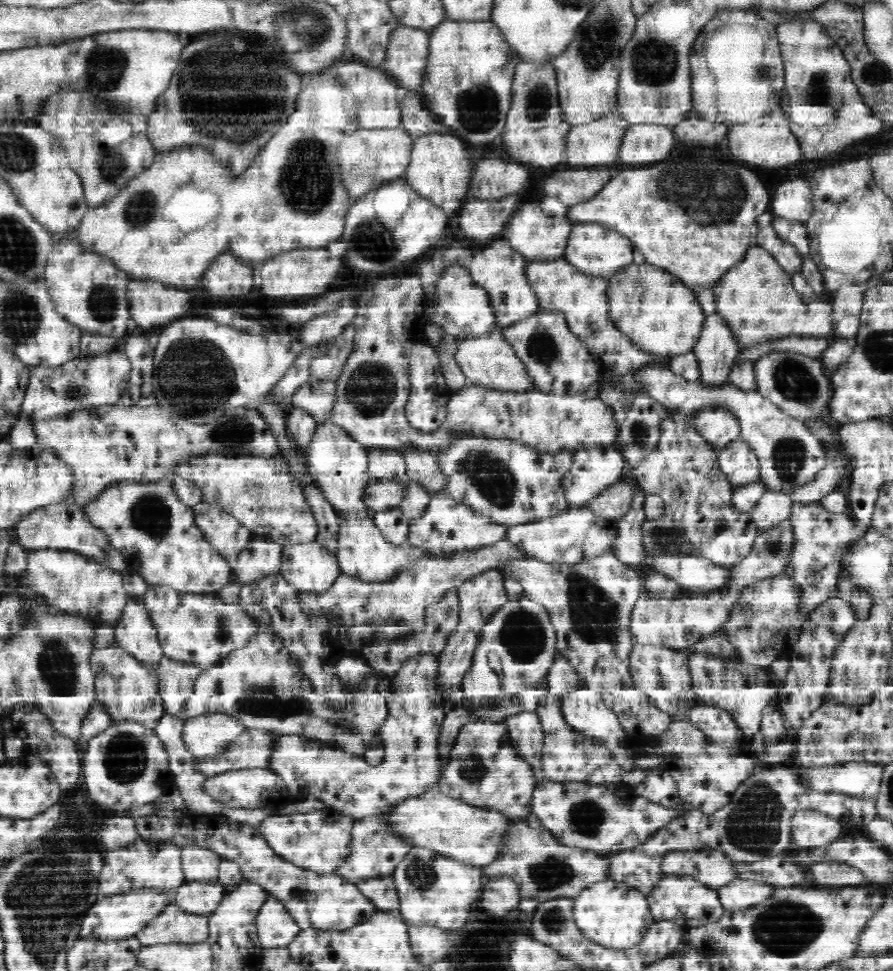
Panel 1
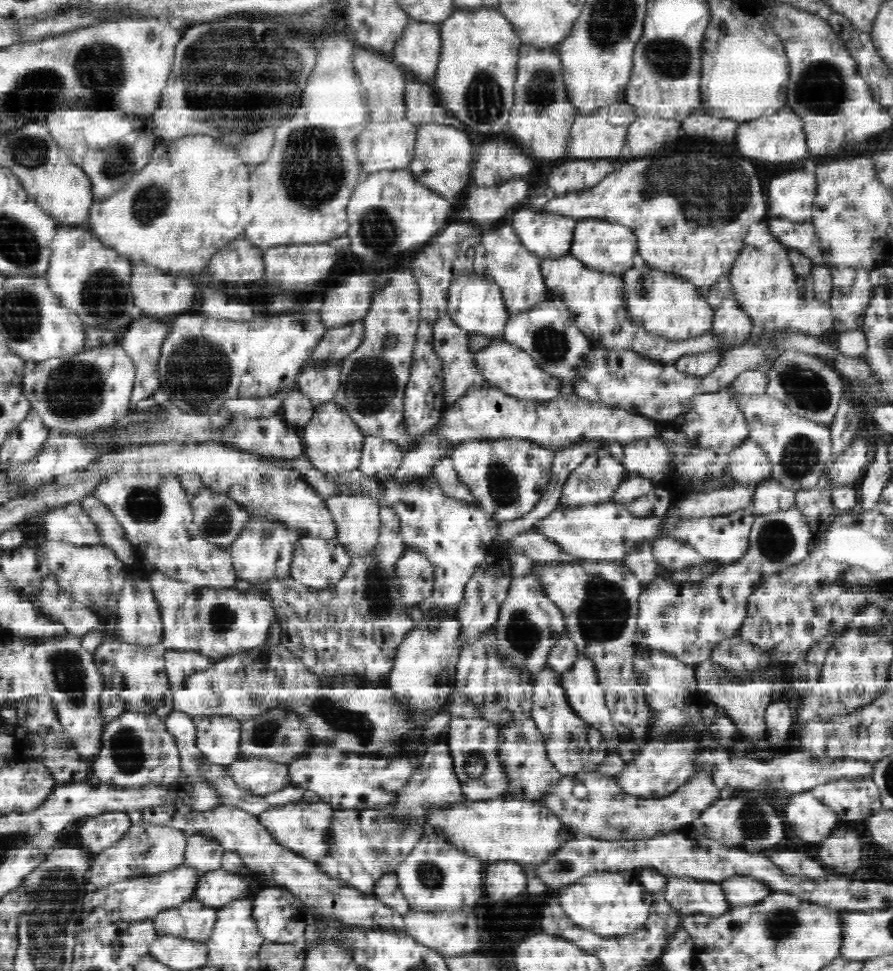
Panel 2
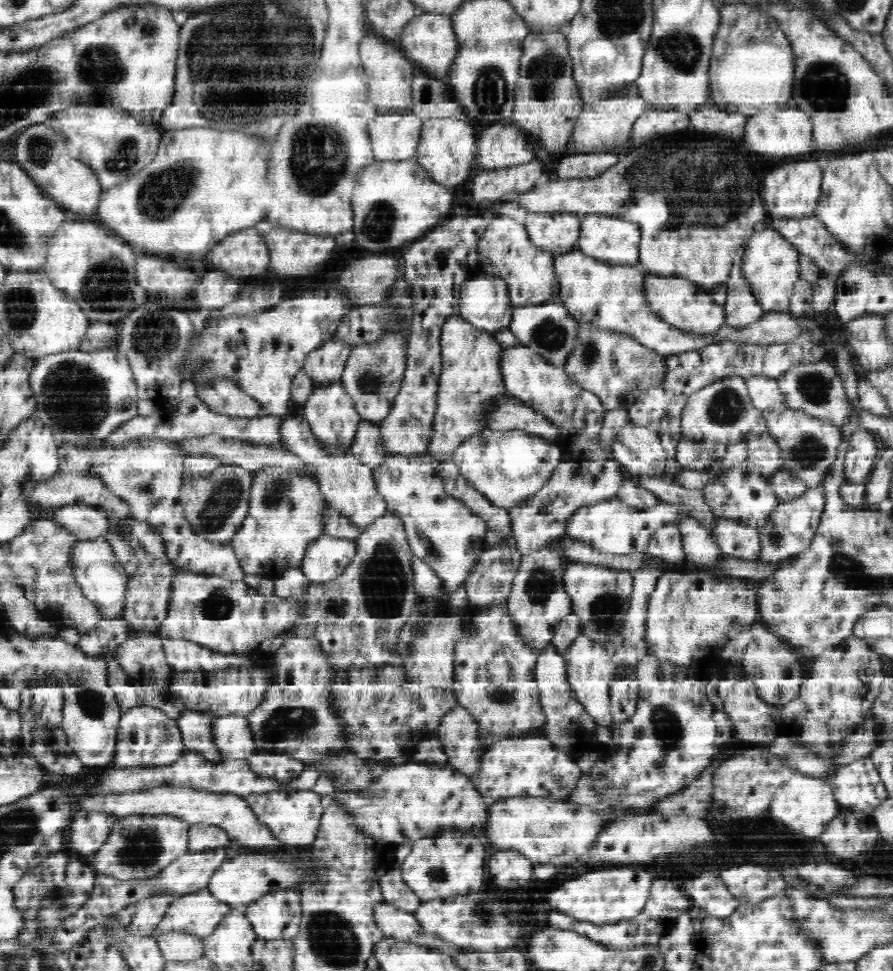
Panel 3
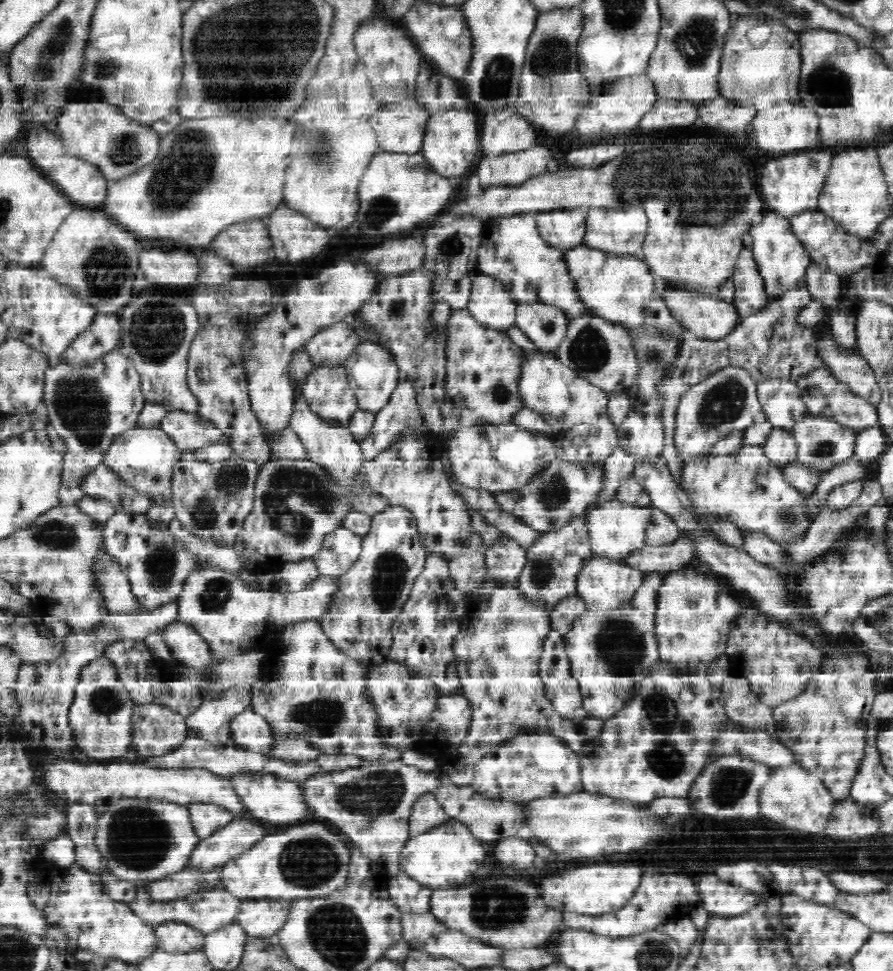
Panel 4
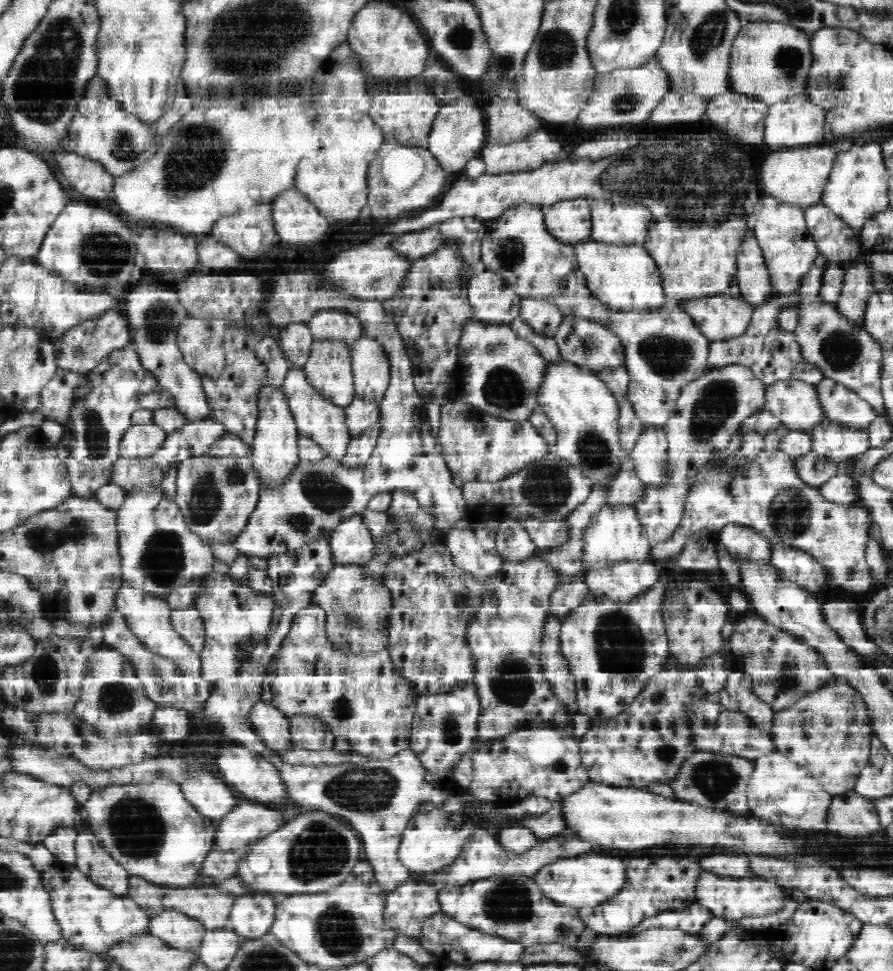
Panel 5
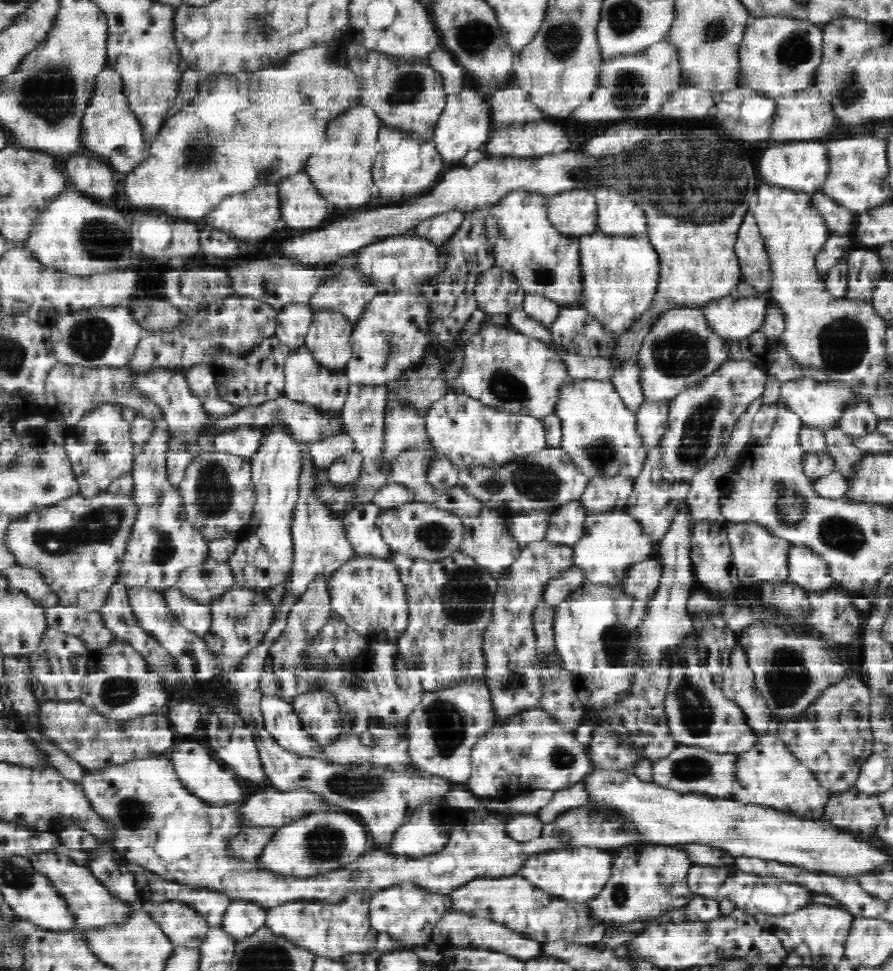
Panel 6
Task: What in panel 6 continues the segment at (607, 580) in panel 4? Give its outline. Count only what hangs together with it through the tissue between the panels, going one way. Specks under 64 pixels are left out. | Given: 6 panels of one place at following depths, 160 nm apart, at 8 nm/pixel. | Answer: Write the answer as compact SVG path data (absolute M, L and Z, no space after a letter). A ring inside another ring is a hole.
M657 556L639 562L631 566L623 590L638 600L649 601L660 586L662 573L663 566Z

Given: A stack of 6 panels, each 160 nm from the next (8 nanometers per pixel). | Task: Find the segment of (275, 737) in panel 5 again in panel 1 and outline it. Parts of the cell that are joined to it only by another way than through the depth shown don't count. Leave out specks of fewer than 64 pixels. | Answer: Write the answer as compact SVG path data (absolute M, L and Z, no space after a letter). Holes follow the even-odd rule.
M222 713L185 719L184 743L198 760L228 752L232 742L246 727L237 719Z

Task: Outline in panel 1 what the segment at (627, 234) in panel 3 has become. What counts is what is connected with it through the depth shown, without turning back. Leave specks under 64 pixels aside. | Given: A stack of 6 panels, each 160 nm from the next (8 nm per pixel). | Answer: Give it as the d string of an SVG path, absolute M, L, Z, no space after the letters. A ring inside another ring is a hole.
M576 222L562 258L576 266L578 271L583 274L605 277L616 272L623 272L632 264L632 256L634 256L634 246L624 234L604 228L604 226L600 226L600 223Z

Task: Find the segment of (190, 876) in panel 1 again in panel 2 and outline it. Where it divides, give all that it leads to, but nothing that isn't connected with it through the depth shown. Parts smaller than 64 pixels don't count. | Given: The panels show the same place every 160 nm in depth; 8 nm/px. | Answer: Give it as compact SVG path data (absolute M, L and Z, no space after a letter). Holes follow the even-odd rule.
M201 832L187 835L187 845L183 862L206 873L222 867L222 854L225 848L216 838Z

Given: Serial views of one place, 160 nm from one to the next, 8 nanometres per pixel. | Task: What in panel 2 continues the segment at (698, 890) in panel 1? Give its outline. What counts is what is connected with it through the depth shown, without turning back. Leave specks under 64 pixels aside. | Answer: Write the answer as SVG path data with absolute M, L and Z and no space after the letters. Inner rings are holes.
M670 878L665 888L665 897L679 914L702 912L719 917L732 907L718 882L700 882L692 878Z

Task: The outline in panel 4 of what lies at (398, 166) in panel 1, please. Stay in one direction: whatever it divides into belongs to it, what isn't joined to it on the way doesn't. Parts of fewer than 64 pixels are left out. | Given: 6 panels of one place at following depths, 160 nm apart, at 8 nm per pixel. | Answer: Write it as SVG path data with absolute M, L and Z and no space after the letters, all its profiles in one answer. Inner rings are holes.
M406 95L400 102L382 103L380 108L368 118L378 135L379 150L388 152L418 152L422 150L426 127L432 112L418 98Z

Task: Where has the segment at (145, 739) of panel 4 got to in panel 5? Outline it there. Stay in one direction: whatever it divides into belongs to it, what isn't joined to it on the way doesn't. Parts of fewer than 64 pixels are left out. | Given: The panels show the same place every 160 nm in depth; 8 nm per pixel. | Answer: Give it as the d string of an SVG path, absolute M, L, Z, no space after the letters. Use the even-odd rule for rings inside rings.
M158 707L152 721L158 734L160 733L166 742L180 744L180 738L189 736L190 716L183 708Z

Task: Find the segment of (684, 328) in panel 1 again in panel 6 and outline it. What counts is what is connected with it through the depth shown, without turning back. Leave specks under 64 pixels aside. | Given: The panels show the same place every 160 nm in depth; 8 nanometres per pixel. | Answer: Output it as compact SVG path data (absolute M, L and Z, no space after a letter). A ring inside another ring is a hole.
M732 294L720 301L709 302L703 312L708 325L719 336L739 341L761 331L768 316L767 295L742 298Z

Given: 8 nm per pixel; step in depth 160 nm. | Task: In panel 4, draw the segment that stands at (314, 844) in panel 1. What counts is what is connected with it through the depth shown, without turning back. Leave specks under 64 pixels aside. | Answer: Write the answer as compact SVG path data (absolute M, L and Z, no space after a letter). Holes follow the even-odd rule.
M239 771L228 779L248 814L265 820L274 829L312 817L300 792L300 782L264 771Z

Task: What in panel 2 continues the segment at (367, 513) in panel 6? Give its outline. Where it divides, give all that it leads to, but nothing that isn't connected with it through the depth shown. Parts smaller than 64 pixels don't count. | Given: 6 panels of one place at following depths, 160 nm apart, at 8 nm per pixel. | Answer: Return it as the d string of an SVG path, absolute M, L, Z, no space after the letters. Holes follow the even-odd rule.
M305 536L295 546L291 577L310 588L332 587L346 572L351 554L336 539Z

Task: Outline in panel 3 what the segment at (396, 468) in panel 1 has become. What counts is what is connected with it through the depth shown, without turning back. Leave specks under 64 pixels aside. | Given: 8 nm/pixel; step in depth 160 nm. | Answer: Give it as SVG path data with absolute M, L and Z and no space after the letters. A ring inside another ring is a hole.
M361 418L354 434L354 440L351 444L352 452L361 458L371 468L378 462L382 462L382 456L386 456L388 452L382 449L380 445L380 429L378 422L364 420Z

